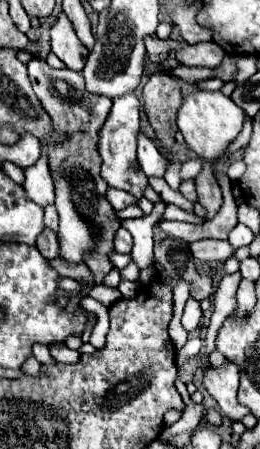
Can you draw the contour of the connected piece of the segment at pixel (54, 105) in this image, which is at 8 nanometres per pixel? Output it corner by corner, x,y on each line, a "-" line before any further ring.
33,58
29,64
29,80
33,84
33,90
37,98
43,102
45,112
51,116
51,136
47,140
41,140
41,146
47,148
49,156
49,168
53,172
61,170
63,178
67,178
69,188
71,188
71,200
77,208
77,212
83,216
83,220
95,230
97,236
97,248
87,254
85,264
91,268
95,282
101,284
105,276
113,270
113,264
109,260
109,254
113,252
113,238
115,232
121,228
121,220
117,218
113,206
107,202
105,192
107,192
107,182
101,178
101,156
99,156
99,128
103,128
109,110
111,110
111,100
107,96
95,96
93,92
87,92
83,84
83,74
81,72
71,72
71,70
53,70
47,62

